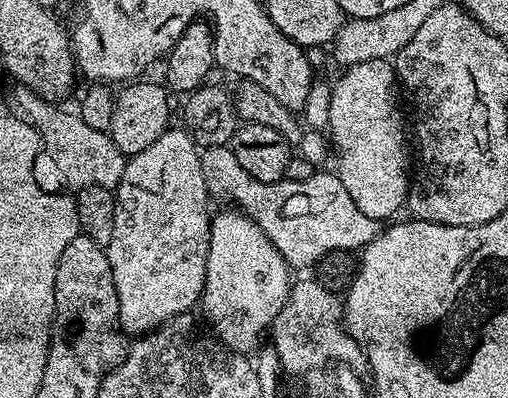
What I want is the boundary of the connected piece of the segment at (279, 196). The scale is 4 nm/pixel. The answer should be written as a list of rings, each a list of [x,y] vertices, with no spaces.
[[[205,147],[200,157],[202,174],[206,178],[208,195],[213,201],[225,200],[225,205],[235,206],[250,217],[270,238],[270,242],[282,254],[289,269],[311,269],[327,252],[334,250],[363,250],[382,231],[381,221],[362,214],[354,206],[346,186],[342,186],[335,171],[313,171],[310,178],[278,182],[258,182],[251,174],[246,174],[238,158],[234,158],[231,147]]]

